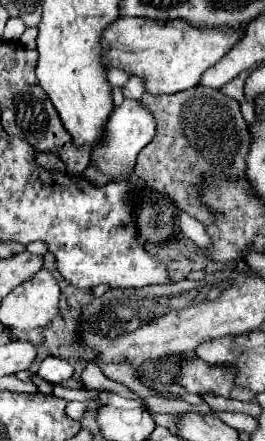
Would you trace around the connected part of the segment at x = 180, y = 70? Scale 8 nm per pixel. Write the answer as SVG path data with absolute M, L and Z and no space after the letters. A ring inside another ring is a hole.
M119 18L103 34L103 60L109 68L125 68L133 76L147 80L149 94L175 94L199 86L205 70L215 66L241 38L245 26L239 28L195 28L187 20L151 20L151 18Z

